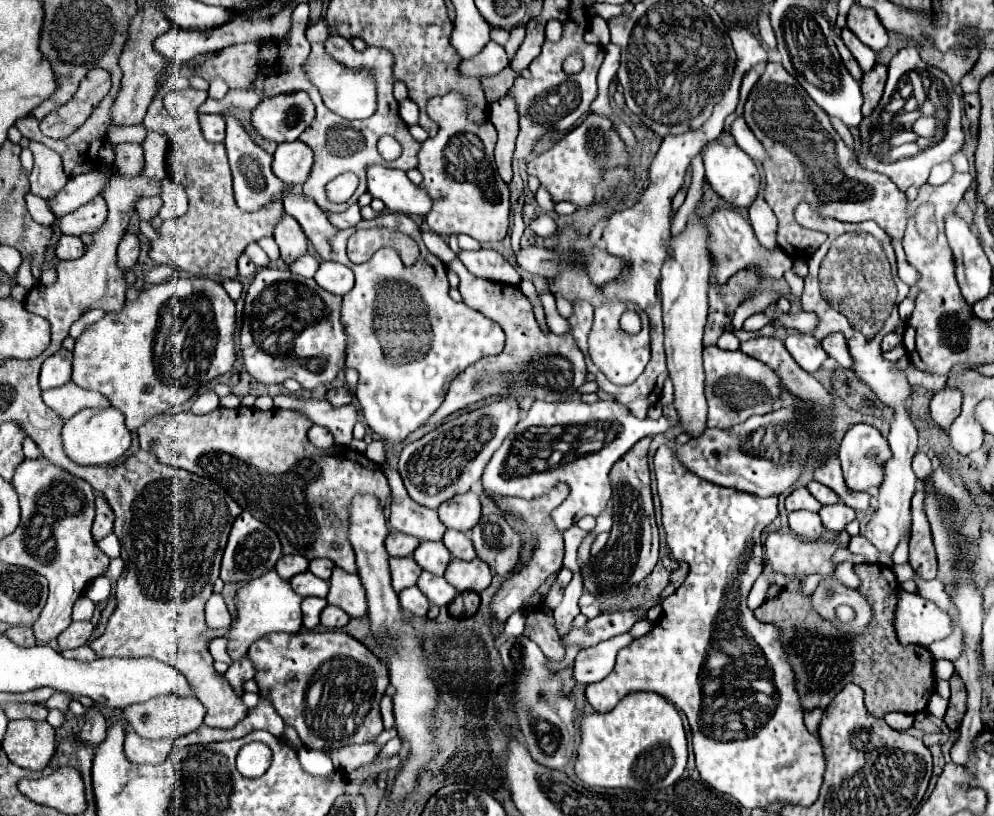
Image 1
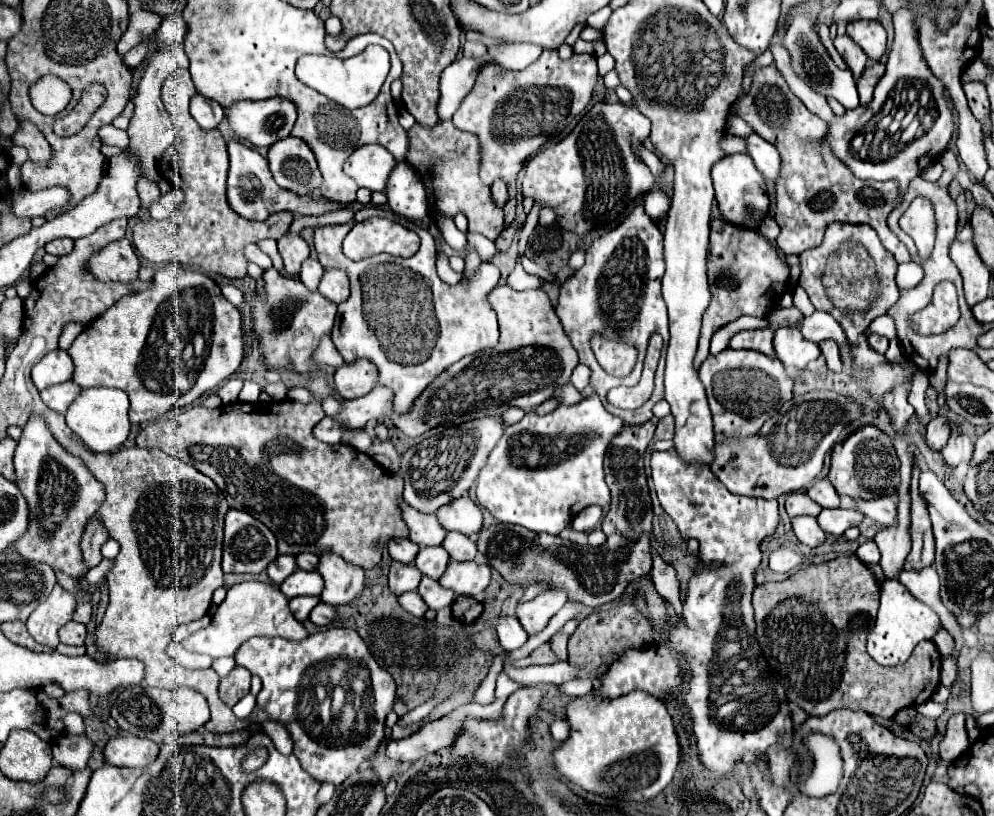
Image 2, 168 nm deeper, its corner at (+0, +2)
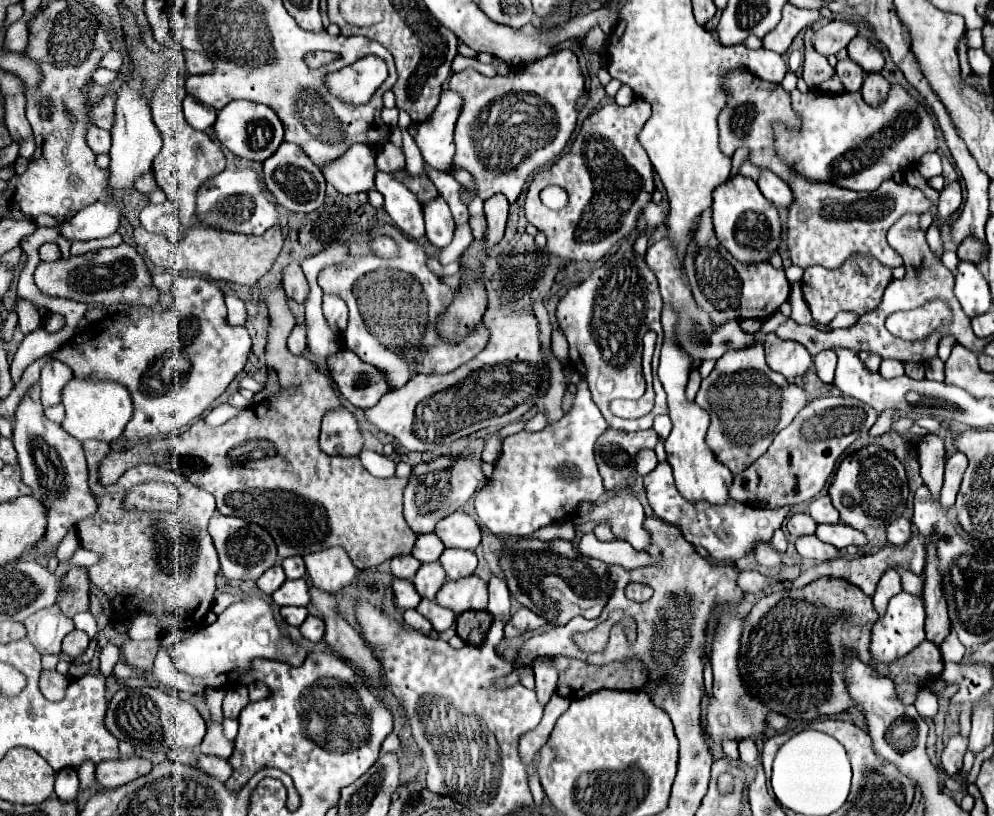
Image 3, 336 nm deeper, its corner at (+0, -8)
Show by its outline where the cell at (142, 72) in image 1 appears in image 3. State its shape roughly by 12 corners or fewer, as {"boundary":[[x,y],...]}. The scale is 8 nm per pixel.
{"boundary":[[116,49],[102,57],[98,67],[120,71],[122,55]]}

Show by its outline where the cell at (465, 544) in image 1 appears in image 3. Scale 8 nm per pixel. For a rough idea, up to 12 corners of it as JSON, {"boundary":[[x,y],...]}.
{"boundary":[[444,549],[438,561],[446,577],[456,581],[476,569],[476,555]]}

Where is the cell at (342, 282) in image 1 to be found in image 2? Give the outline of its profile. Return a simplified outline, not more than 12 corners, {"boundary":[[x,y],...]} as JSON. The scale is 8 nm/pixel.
{"boundary":[[326,269],[318,287],[326,299],[342,303],[350,281],[342,269]]}

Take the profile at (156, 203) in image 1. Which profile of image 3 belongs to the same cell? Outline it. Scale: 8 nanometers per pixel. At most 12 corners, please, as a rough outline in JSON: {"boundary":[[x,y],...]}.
{"boundary":[[152,171],[140,175],[134,183],[140,193],[152,193],[158,185]]}

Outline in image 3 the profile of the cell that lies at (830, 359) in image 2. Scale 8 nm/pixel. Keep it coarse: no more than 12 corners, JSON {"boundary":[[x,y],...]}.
{"boundary":[[820,351],[814,357],[816,375],[832,383],[836,353]]}

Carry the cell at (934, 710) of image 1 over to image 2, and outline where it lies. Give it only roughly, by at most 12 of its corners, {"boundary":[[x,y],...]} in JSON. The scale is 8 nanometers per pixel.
{"boundary":[[964,715],[948,719],[940,757],[948,763],[968,751]]}

